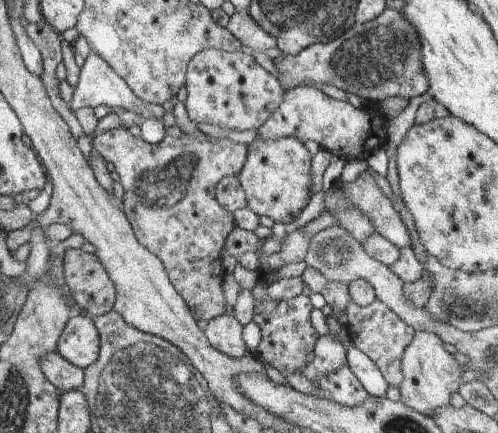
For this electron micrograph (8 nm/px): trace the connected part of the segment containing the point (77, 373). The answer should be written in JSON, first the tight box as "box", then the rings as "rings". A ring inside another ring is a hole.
{"box":[41,351,85,390],"rings":[[[52,351],[41,358],[41,369],[45,377],[60,390],[81,389],[85,379],[85,369],[74,366],[60,353]]]}

